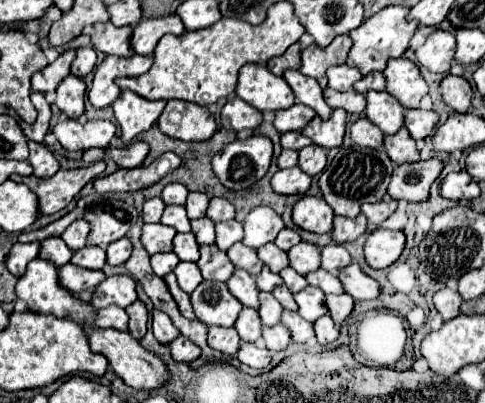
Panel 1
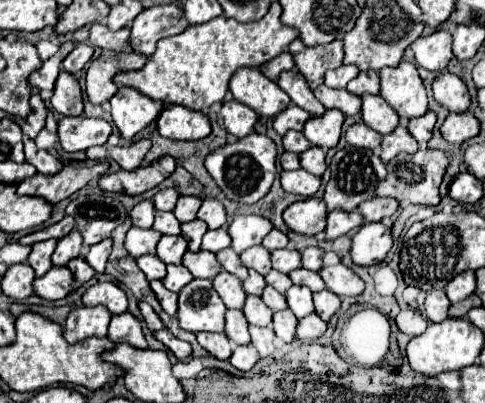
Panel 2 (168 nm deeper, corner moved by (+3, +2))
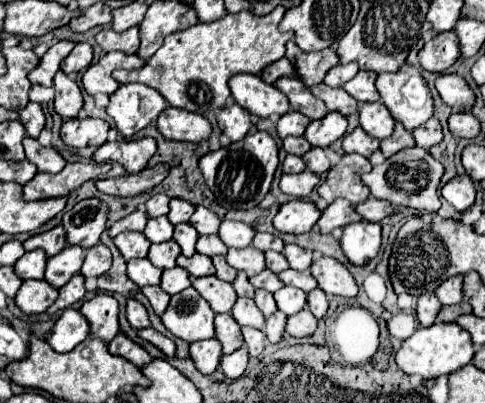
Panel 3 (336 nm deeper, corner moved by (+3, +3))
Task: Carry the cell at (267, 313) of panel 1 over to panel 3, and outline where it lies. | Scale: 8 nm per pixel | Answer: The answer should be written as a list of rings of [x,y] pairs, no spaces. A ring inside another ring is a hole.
[[[238,298],[232,308],[232,316],[240,326],[252,326],[262,330],[266,324],[266,316],[256,308],[256,302],[252,298]]]

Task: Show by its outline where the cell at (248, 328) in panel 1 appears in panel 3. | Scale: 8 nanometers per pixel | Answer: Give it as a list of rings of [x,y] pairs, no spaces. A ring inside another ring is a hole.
[[[218,314],[214,324],[216,324],[216,338],[222,342],[224,354],[230,354],[244,344],[242,330],[236,324],[236,320],[232,320],[232,314]]]

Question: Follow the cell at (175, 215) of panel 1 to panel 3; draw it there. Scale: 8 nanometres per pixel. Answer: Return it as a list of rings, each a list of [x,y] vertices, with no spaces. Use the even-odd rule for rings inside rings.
[[[168,216],[150,218],[144,230],[144,236],[150,242],[166,242],[172,238],[172,234],[174,234],[174,224],[168,220]]]

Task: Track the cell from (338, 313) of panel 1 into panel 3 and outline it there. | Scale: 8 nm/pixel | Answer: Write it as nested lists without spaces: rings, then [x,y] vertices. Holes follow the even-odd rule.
[[[320,288],[308,292],[308,308],[312,310],[312,314],[314,314],[318,320],[324,318],[324,314],[328,312],[328,298],[326,298],[326,294],[324,294]]]

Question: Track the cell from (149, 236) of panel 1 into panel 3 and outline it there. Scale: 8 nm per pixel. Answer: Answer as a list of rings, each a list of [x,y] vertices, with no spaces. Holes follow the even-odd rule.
[[[122,232],[120,236],[114,238],[114,244],[118,246],[126,262],[132,258],[146,258],[150,248],[150,240],[140,232]]]

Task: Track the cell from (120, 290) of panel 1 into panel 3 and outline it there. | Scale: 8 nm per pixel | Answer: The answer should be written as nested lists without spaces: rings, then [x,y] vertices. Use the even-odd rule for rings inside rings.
[[[98,292],[94,298],[84,300],[80,312],[88,318],[92,336],[100,340],[112,340],[120,332],[118,324],[118,300],[106,292]]]

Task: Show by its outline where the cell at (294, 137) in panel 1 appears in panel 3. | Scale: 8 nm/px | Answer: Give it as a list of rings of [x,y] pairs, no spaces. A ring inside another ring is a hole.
[[[288,136],[288,138],[284,138],[284,150],[288,152],[288,154],[296,154],[296,156],[302,156],[302,154],[306,154],[308,150],[310,150],[312,146],[310,146],[310,142],[304,138],[304,136]]]

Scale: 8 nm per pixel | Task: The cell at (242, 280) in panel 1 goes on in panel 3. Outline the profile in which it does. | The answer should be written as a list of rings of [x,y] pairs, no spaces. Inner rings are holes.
[[[216,276],[196,278],[192,282],[192,286],[196,286],[196,290],[212,304],[214,312],[230,312],[238,300],[232,284],[216,278]]]

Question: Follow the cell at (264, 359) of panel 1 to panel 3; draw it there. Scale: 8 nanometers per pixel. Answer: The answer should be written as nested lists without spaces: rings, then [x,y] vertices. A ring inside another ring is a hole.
[[[242,346],[242,348],[238,348],[236,352],[226,354],[226,356],[222,358],[220,366],[222,366],[222,370],[224,370],[224,374],[226,374],[228,378],[240,378],[240,376],[244,374],[246,366],[248,366],[248,360],[250,360],[248,350]]]

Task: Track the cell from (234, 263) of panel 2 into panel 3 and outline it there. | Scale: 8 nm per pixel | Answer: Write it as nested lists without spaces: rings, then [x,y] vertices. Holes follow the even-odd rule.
[[[212,256],[212,262],[214,262],[214,268],[216,268],[216,276],[218,276],[218,278],[222,278],[222,280],[226,280],[226,282],[236,280],[238,270],[232,268],[232,266],[226,262],[224,256]]]

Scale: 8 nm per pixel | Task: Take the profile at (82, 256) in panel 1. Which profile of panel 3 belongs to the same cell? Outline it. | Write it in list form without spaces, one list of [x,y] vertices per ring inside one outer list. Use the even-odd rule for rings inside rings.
[[[74,274],[74,276],[68,280],[68,284],[64,284],[64,286],[60,288],[60,296],[58,296],[58,300],[48,308],[48,314],[56,314],[58,310],[68,308],[70,304],[82,300],[84,294],[86,294],[84,276],[82,276],[82,274]]]

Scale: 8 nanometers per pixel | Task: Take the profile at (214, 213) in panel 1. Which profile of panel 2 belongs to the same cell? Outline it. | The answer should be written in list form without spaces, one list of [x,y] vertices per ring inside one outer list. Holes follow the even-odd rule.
[[[204,199],[198,211],[198,219],[202,219],[208,229],[220,229],[226,225],[226,211],[224,205],[216,199]]]

